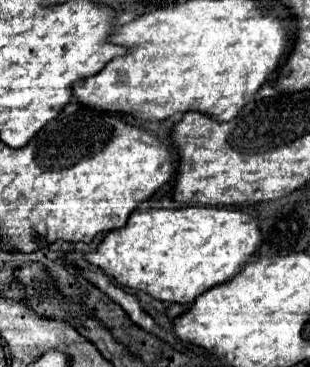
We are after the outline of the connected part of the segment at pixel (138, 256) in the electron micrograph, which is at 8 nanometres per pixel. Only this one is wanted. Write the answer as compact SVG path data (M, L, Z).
M180 207L180 209L148 209L134 211L128 219L128 225L116 231L110 231L104 241L98 245L96 253L86 255L86 259L100 267L106 275L114 277L120 285L130 289L140 289L160 301L192 305L196 297L206 293L216 285L230 281L240 269L250 261L256 249L262 245L260 221L250 213L226 207Z

